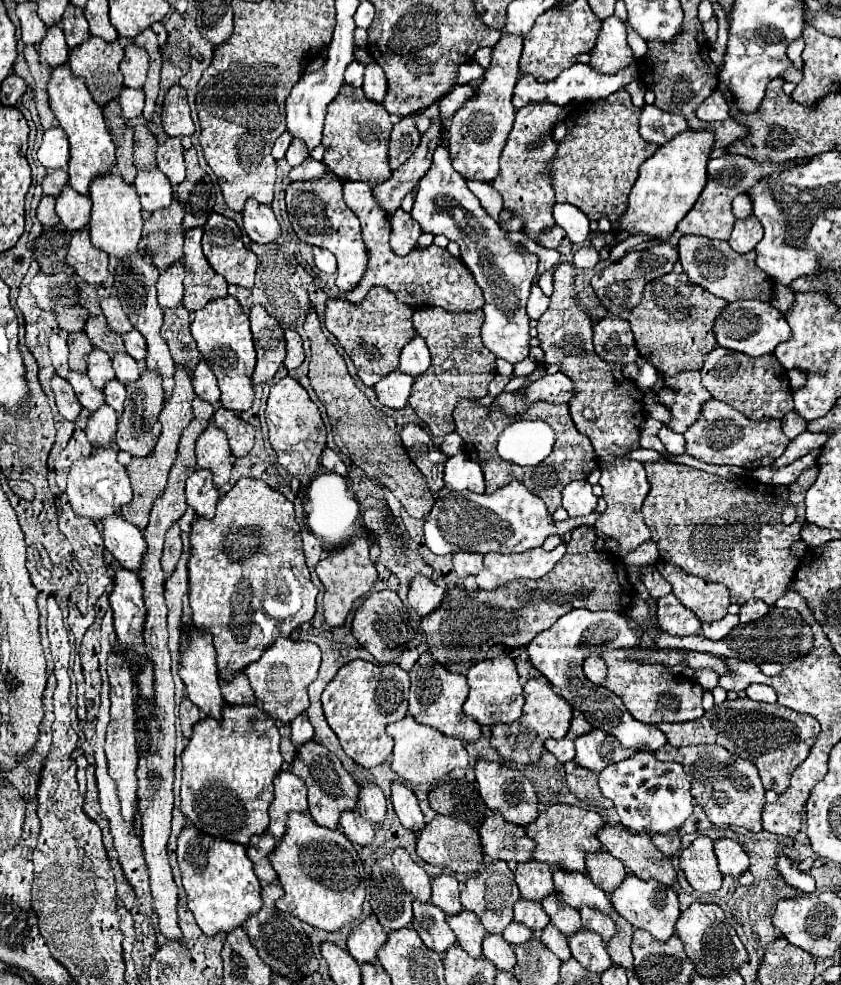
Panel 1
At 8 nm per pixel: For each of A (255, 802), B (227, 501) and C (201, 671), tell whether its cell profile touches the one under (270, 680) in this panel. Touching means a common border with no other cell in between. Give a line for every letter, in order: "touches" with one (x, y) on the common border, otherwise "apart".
A: touches (267, 713)
B: touches (265, 650)
C: apart

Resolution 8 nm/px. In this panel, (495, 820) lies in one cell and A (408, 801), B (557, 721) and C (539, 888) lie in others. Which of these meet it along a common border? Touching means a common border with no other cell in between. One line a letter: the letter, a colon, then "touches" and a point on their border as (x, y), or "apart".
A: apart
B: apart
C: touches (526, 861)

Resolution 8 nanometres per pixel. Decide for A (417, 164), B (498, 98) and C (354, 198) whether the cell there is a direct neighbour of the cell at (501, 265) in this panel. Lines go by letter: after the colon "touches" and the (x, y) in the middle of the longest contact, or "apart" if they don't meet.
A: touches (429, 166)
B: touches (451, 162)
C: touches (475, 280)

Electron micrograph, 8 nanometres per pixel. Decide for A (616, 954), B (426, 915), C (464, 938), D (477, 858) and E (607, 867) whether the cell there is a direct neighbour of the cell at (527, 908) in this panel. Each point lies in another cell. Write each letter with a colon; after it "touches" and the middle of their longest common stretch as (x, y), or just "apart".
A: apart
B: apart
C: apart
D: apart
E: apart

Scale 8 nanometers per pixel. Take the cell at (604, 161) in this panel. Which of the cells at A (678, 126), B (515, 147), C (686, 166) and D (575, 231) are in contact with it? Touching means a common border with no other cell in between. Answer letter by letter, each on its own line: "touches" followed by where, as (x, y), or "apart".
A: touches (639, 132)
B: touches (552, 174)
C: touches (633, 185)
D: touches (577, 207)

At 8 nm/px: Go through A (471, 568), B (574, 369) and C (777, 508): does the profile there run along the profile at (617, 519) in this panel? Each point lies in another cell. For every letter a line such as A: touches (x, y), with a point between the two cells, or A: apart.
A: apart
B: touches (611, 455)
C: touches (644, 499)

